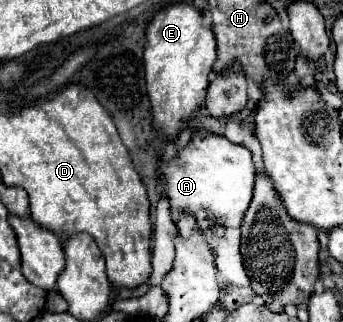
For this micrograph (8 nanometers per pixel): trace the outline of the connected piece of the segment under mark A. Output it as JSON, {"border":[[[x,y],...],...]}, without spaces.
{"border":[[[195,132],[189,144],[177,150],[175,158],[159,162],[159,178],[165,182],[163,196],[171,204],[171,218],[175,224],[181,214],[197,216],[197,212],[203,210],[207,218],[215,218],[215,226],[237,228],[251,202],[255,166],[251,162],[251,152],[245,146],[233,144],[221,134]]]}

